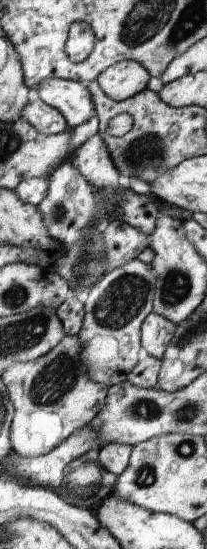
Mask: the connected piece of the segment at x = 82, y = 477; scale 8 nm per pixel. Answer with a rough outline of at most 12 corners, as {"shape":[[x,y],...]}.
{"shape":[[84,454],[72,462],[62,494],[95,510],[114,494],[116,475]]}

